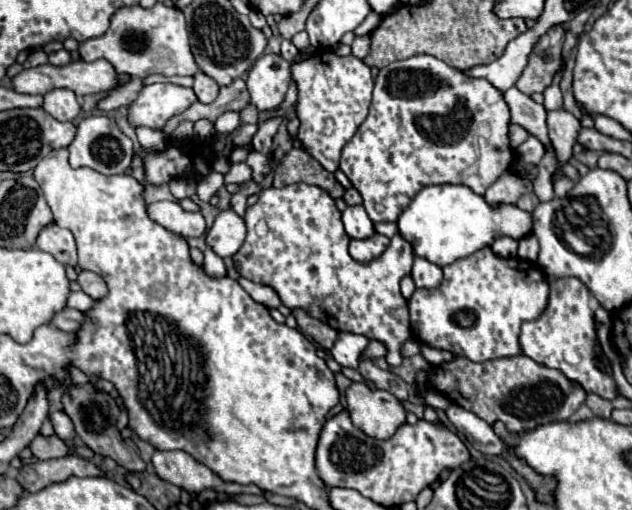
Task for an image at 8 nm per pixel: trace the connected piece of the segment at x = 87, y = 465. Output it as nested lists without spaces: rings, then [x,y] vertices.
[[[67,455],[63,459],[49,459],[49,461],[37,461],[33,465],[27,465],[19,473],[19,483],[29,493],[37,493],[53,483],[63,483],[69,477],[105,477],[107,473],[93,465],[93,461]]]

